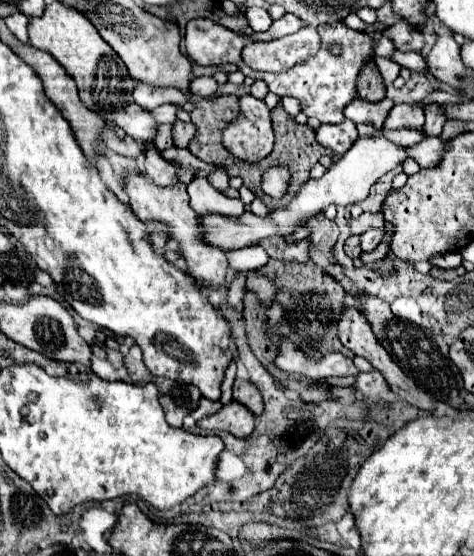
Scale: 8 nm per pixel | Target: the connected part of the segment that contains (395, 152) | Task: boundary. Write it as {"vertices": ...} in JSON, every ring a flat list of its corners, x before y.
{"vertices":[[384,135,380,137,368,137,368,139,356,139,356,143,340,157,334,159,334,163,326,169,326,173,320,179,308,179,300,185,300,189,292,195,290,203,278,209,272,209,266,217,256,217,252,211,244,211,240,217,224,217,224,215,208,215,202,217,202,227,206,229,206,241,210,245,218,245,220,249,232,251,256,245,260,239,266,237,286,237,296,233,298,227,302,227,308,219,312,219,316,213,322,213,328,205,346,207,354,205,368,197,370,187,390,169,396,165,402,165,408,155,408,147,398,145]]}

